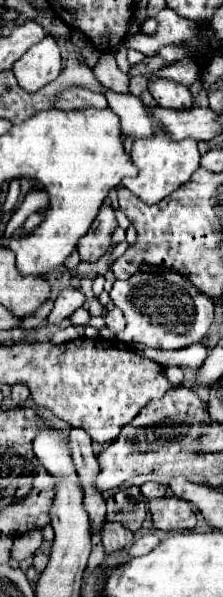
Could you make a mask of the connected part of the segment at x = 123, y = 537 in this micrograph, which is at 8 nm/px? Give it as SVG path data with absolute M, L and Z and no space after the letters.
M106 522L102 528L102 542L108 554L122 550L124 546L132 544L132 532L126 530L122 524L114 524L114 522Z

